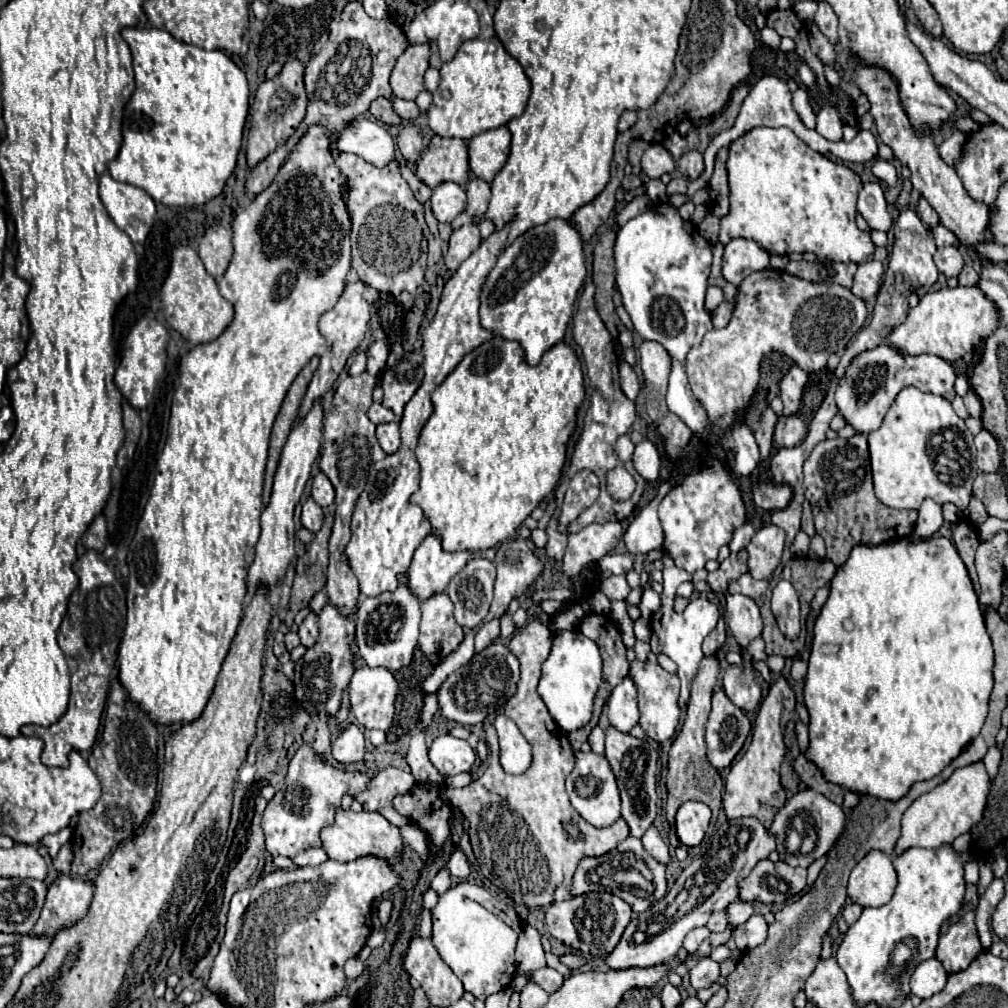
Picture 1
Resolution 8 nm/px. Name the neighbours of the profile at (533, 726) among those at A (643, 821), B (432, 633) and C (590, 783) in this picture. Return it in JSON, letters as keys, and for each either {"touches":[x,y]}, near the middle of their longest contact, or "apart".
{"A":{"touches":[627,824]},"B":"apart","C":{"touches":[573,806]}}

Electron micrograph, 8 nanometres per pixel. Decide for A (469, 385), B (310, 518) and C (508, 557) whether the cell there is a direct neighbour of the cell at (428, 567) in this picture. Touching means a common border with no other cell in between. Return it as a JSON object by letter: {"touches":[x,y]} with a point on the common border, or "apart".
{"A":{"touches":[449,550]},"B":"apart","C":"apart"}

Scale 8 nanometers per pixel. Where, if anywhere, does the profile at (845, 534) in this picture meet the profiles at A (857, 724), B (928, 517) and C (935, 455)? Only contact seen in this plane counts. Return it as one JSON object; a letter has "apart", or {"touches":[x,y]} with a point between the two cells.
{"A":{"touches":[870,544]},"B":{"touches":[915,521]},"C":{"touches":[873,484]}}

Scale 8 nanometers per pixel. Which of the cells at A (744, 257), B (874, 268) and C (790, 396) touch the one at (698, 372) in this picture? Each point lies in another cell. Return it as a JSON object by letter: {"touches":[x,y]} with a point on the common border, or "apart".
{"A":{"touches":[750,273]},"B":{"touches":[857,295]},"C":{"touches":[801,368]}}

